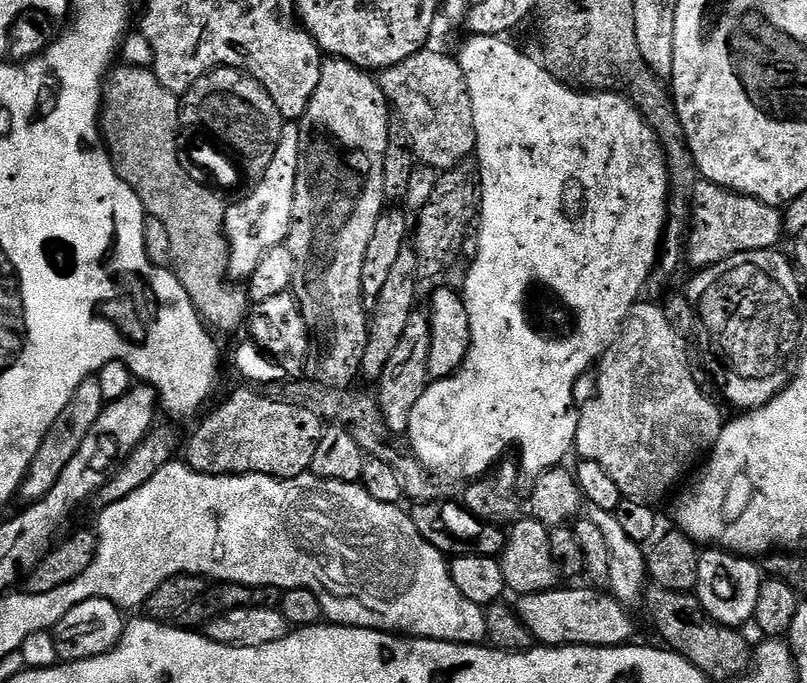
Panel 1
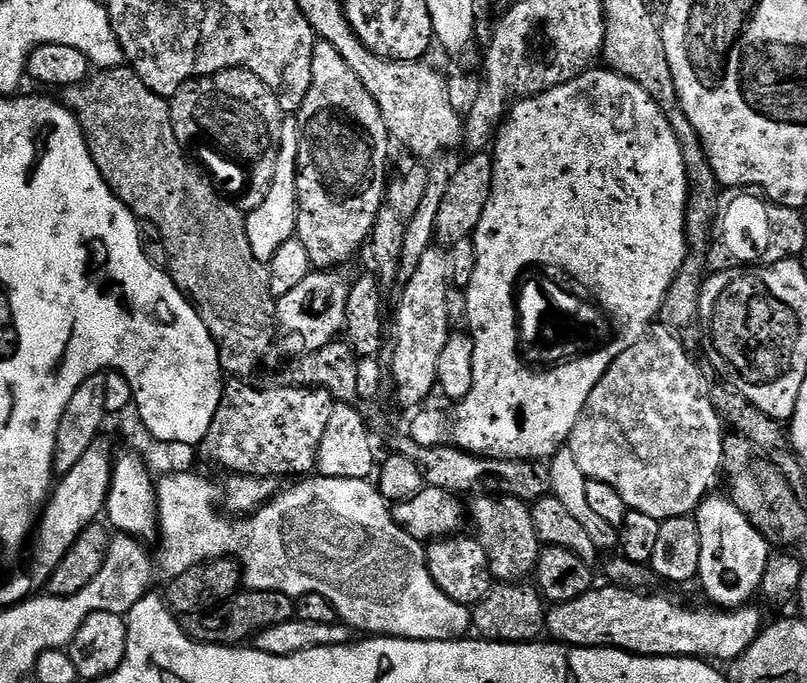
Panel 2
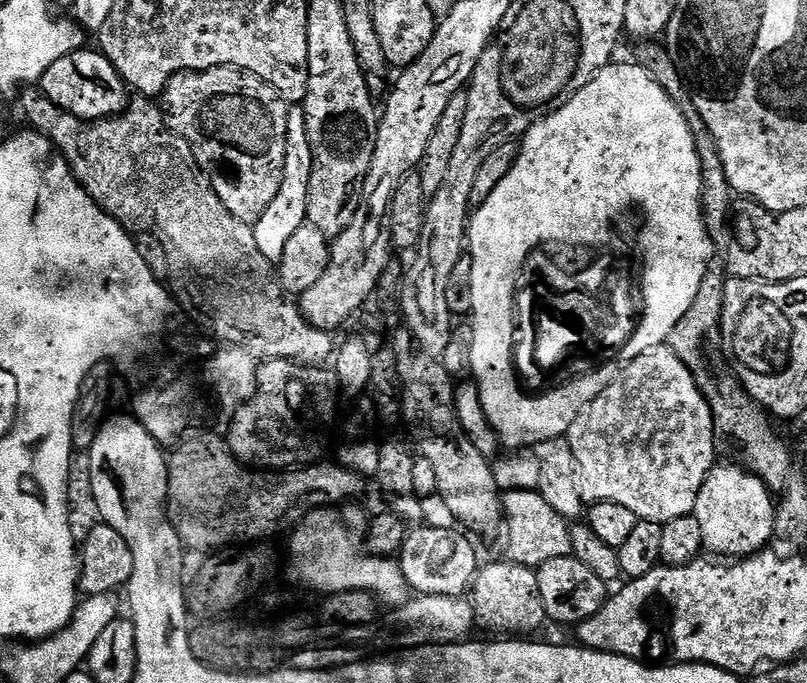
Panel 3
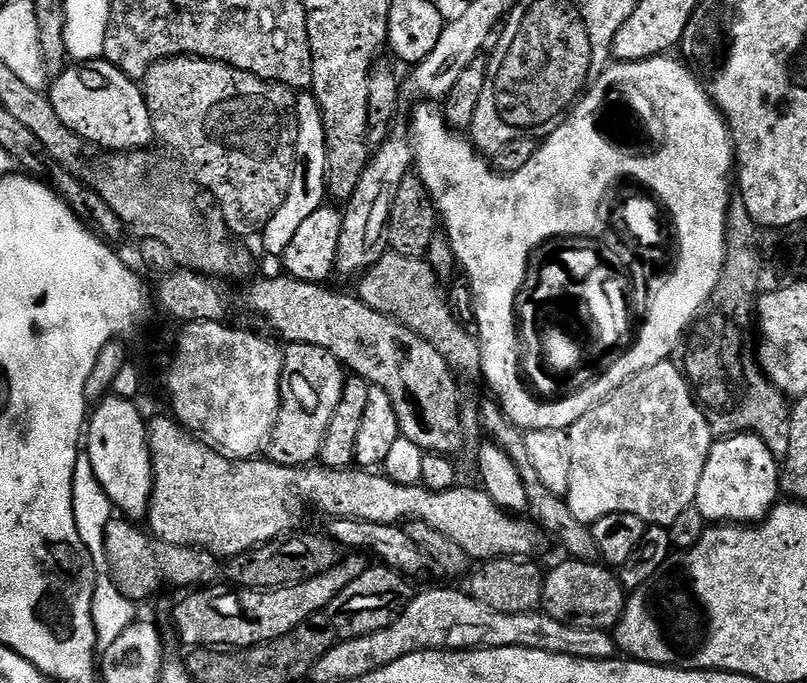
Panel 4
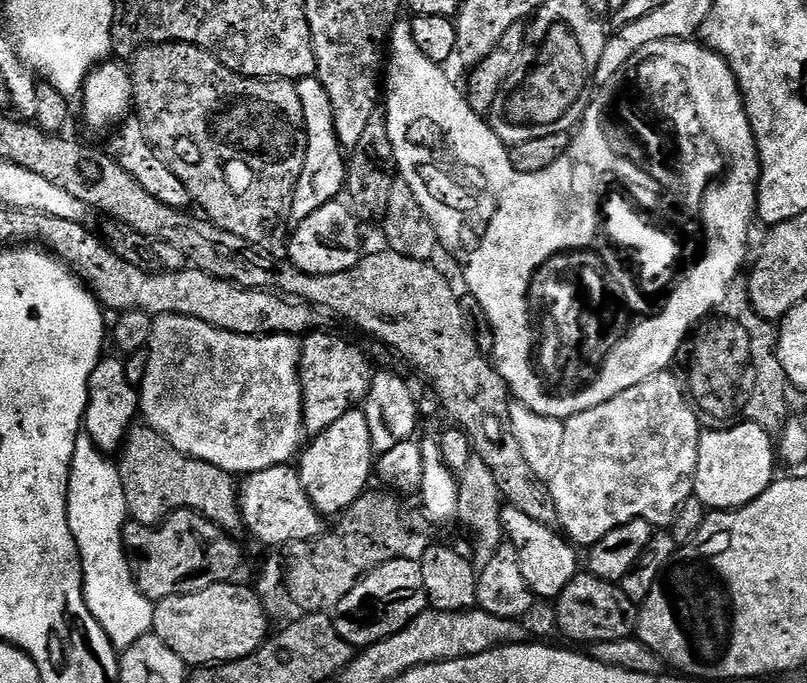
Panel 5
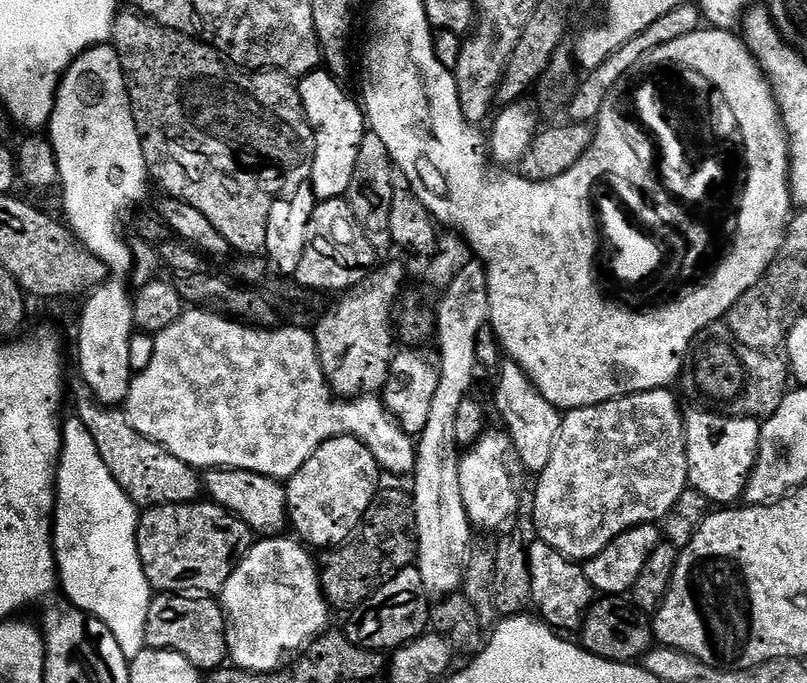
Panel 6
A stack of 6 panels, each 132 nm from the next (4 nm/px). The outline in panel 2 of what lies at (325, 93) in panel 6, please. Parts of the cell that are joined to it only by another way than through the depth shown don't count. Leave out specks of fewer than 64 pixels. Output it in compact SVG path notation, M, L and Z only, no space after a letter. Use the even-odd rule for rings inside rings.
M292 118L285 119L274 182L262 206L251 209L246 216L246 238L250 238L250 250L254 250L254 258L265 262L272 260L274 254L278 254L278 246L282 246L282 242L293 239L296 234L296 199L298 198L296 163L299 141L300 129L297 121Z

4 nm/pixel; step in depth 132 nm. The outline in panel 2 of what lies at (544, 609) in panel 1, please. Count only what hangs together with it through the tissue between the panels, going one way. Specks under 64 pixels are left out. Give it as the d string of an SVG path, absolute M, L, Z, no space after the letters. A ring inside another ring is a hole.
M593 587L582 598L574 598L574 602L551 605L546 612L547 635L573 648L617 648L631 656L690 656L709 662L738 659L760 635L760 612L753 606L735 610L691 608L688 604L675 604L668 596L603 587Z

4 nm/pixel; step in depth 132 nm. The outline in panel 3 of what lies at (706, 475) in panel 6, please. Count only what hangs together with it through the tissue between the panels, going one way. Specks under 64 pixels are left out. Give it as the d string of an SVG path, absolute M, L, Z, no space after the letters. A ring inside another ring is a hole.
M733 464L713 468L702 490L698 490L694 515L698 518L698 526L702 526L705 549L716 558L754 556L773 543L772 531L778 511L774 493L755 472Z

